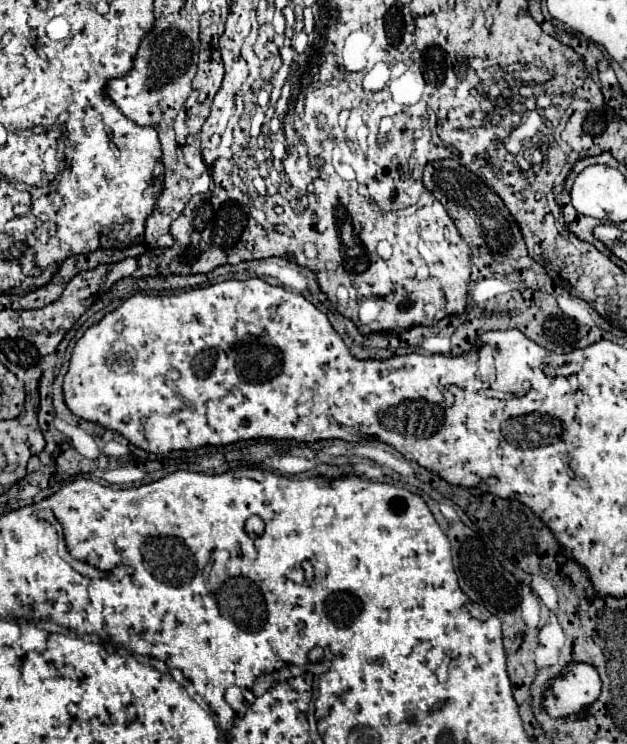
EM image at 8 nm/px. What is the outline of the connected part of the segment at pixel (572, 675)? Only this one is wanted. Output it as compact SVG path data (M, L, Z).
M571 663L565 677L549 683L545 709L551 717L577 717L599 697L601 679L591 665Z

